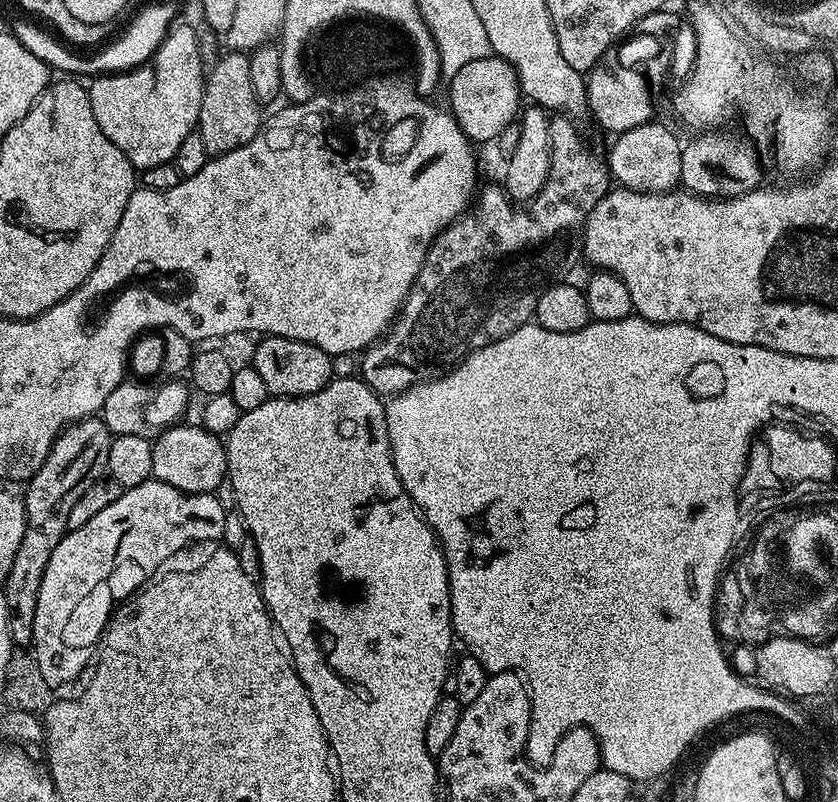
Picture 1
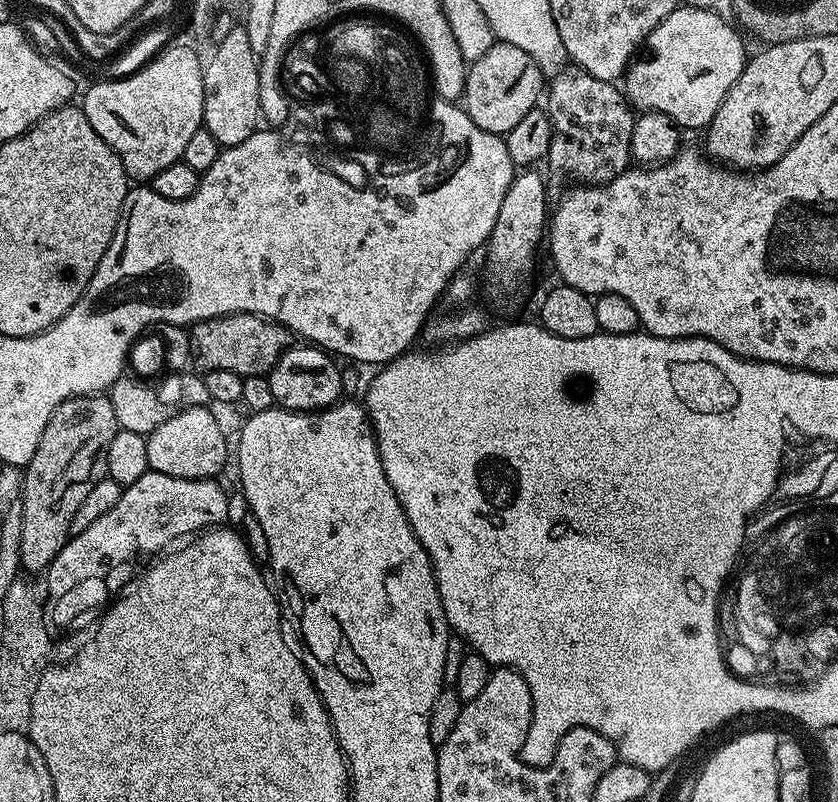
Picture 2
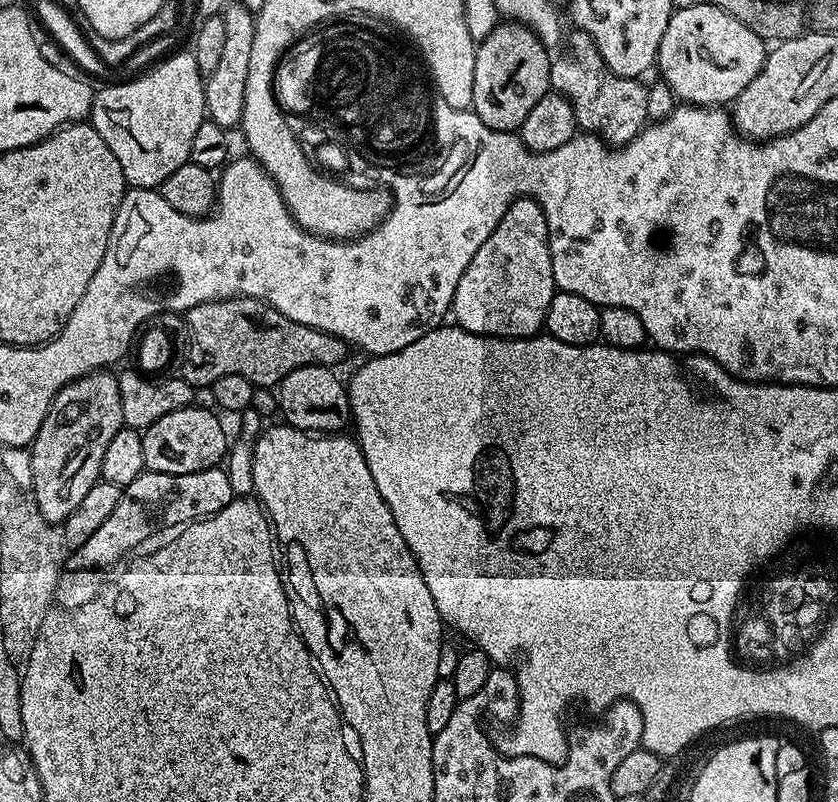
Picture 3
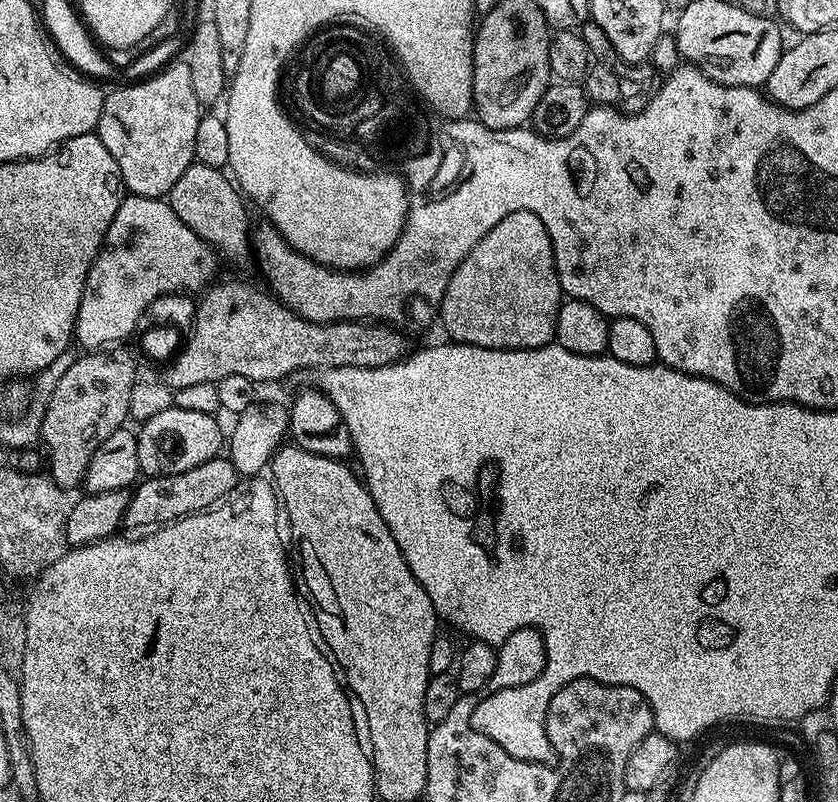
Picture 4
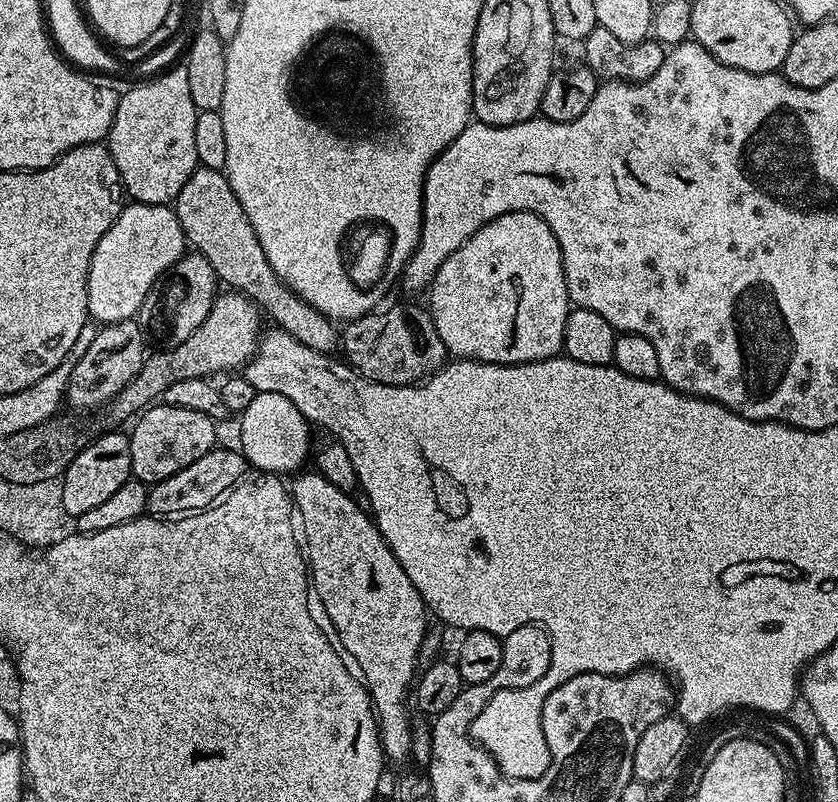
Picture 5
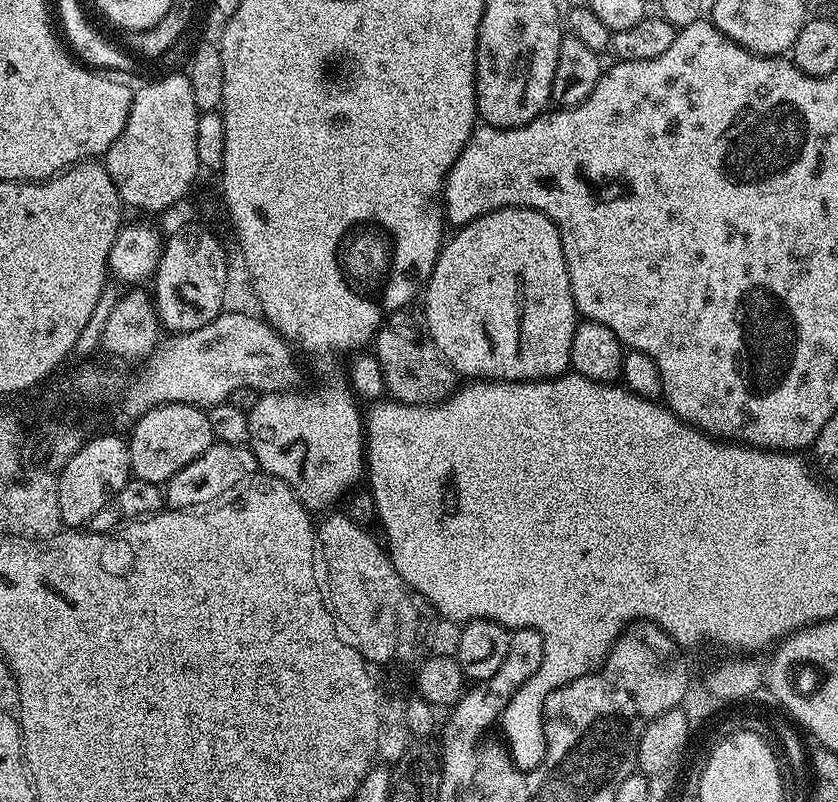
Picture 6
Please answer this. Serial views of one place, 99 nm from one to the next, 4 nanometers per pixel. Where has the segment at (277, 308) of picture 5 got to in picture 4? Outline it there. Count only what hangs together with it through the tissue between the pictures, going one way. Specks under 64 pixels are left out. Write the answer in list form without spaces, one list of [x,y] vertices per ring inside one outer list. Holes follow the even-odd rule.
[[[192,163],[174,182],[169,190],[166,202],[178,214],[180,221],[198,238],[208,243],[221,257],[228,260],[240,260],[250,252],[250,228],[248,232],[248,212],[244,209],[246,200],[238,191],[235,183],[221,169],[205,164]]]

